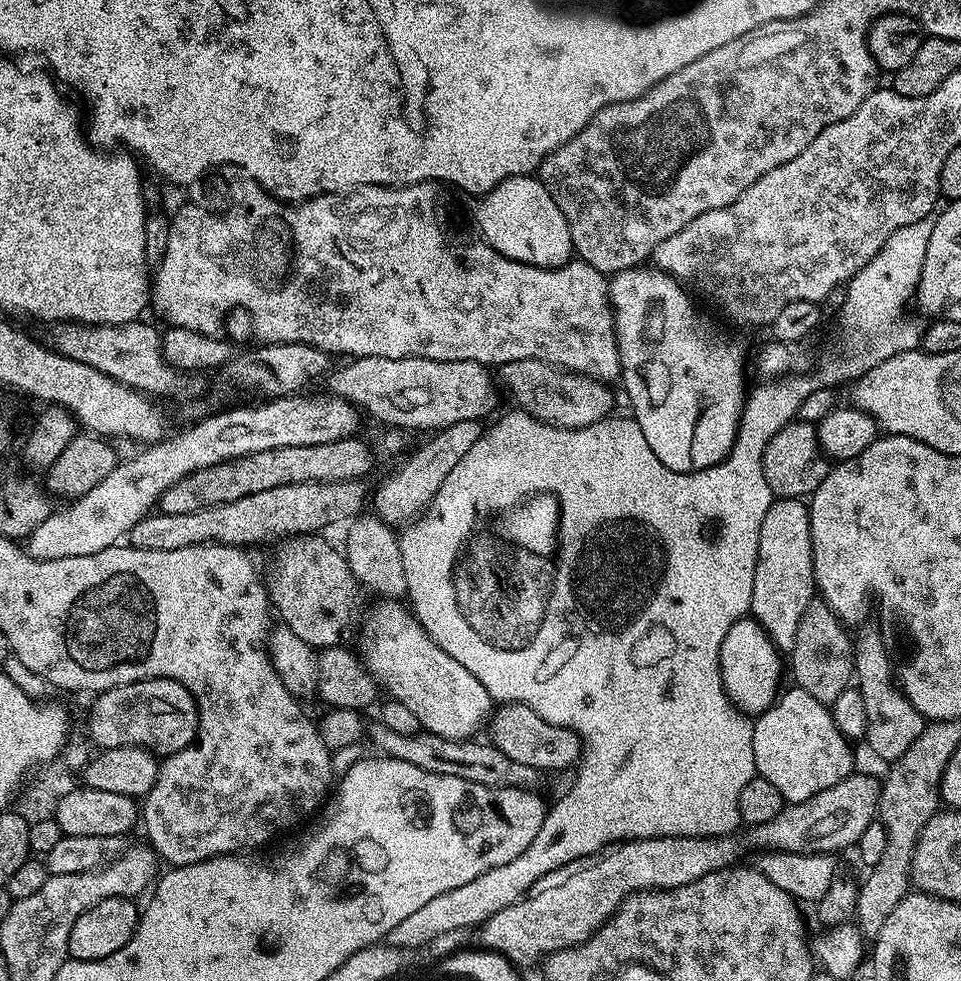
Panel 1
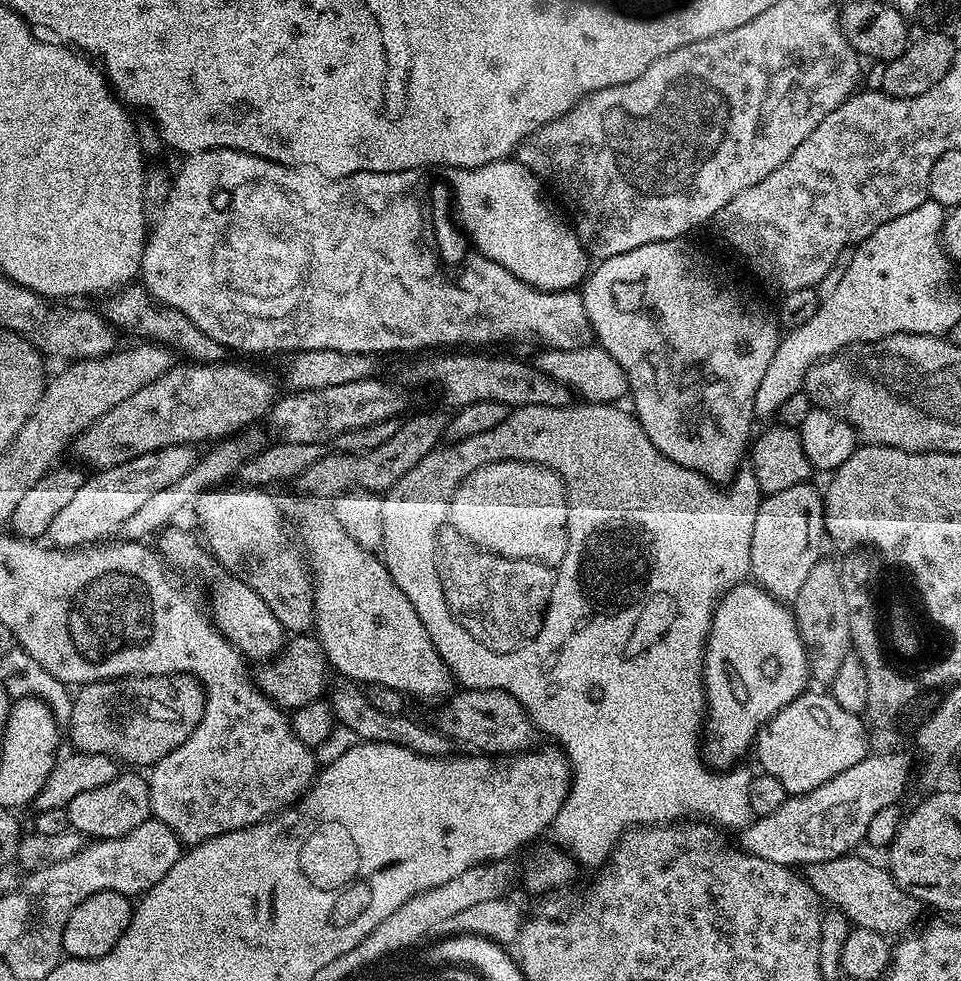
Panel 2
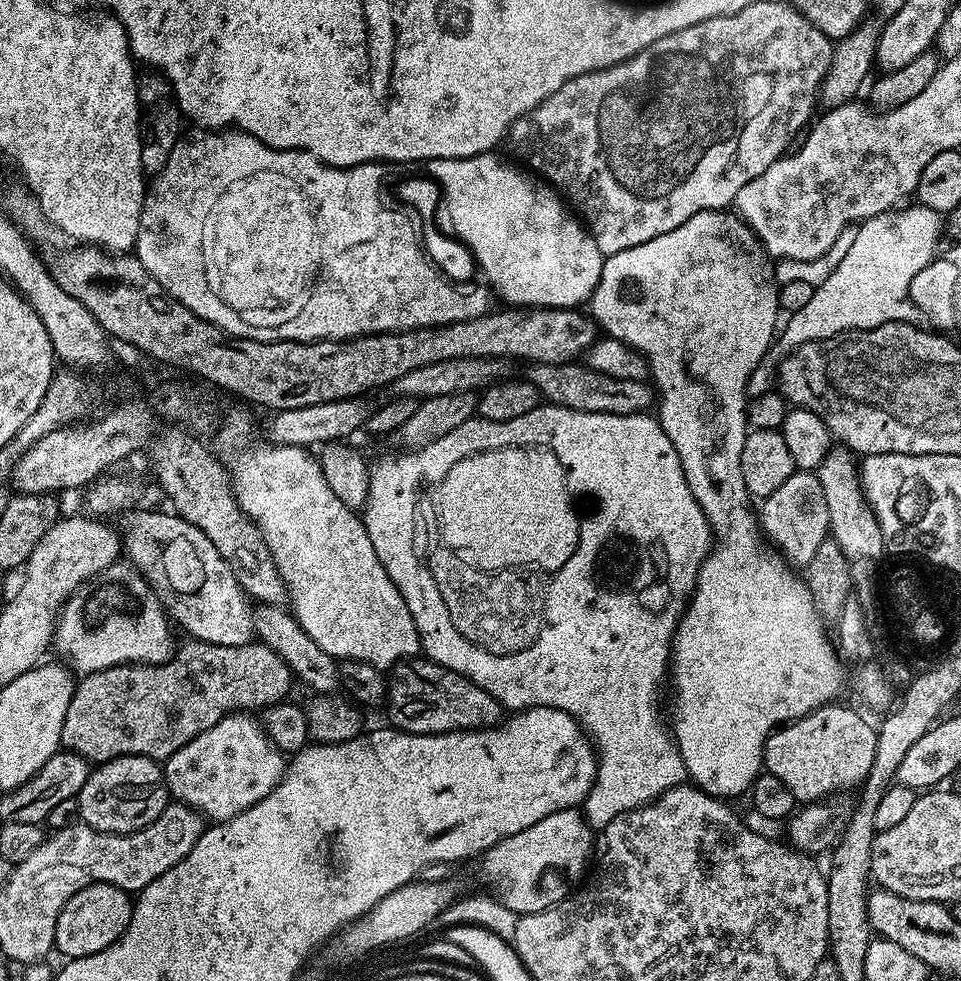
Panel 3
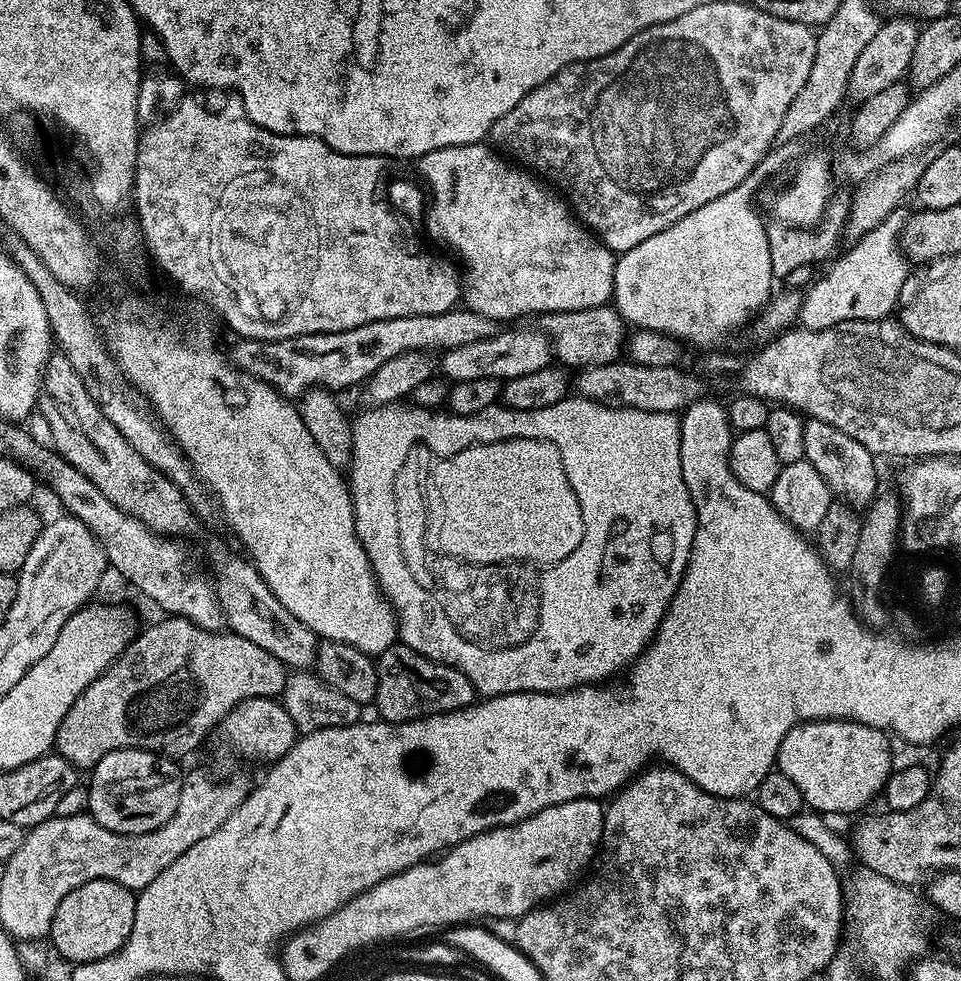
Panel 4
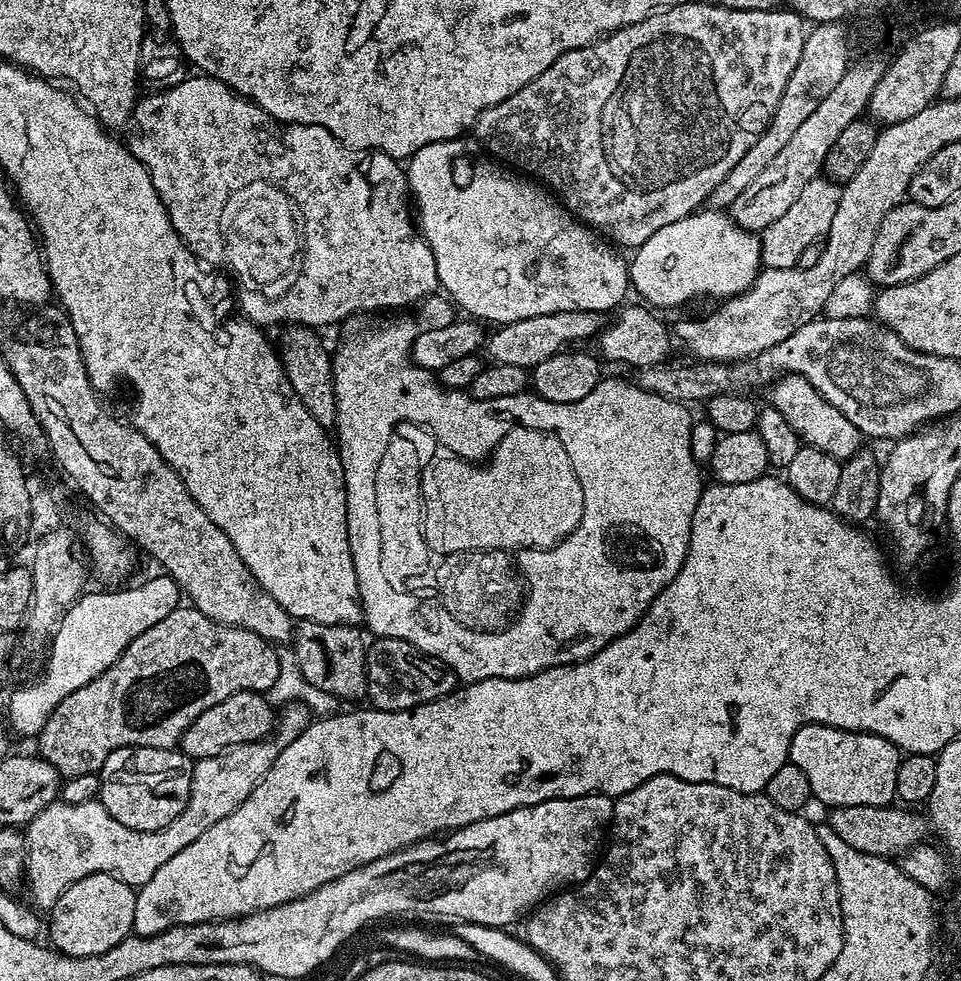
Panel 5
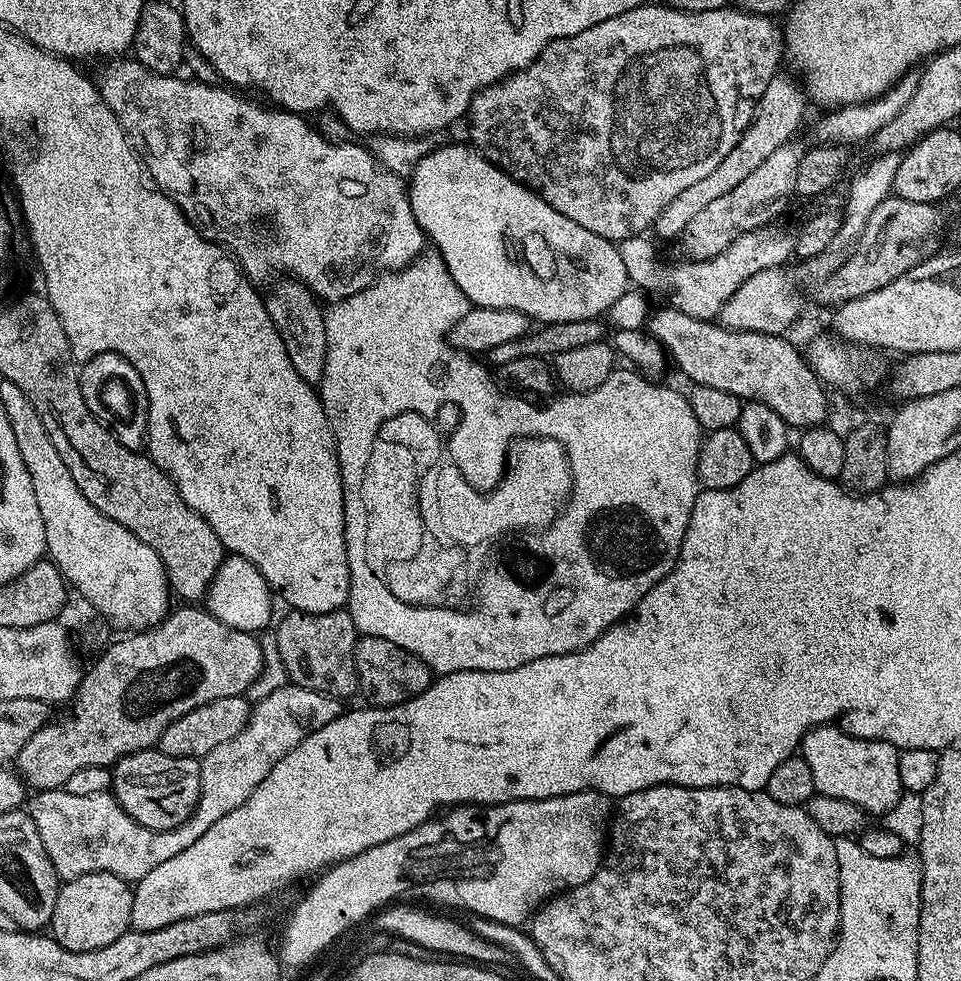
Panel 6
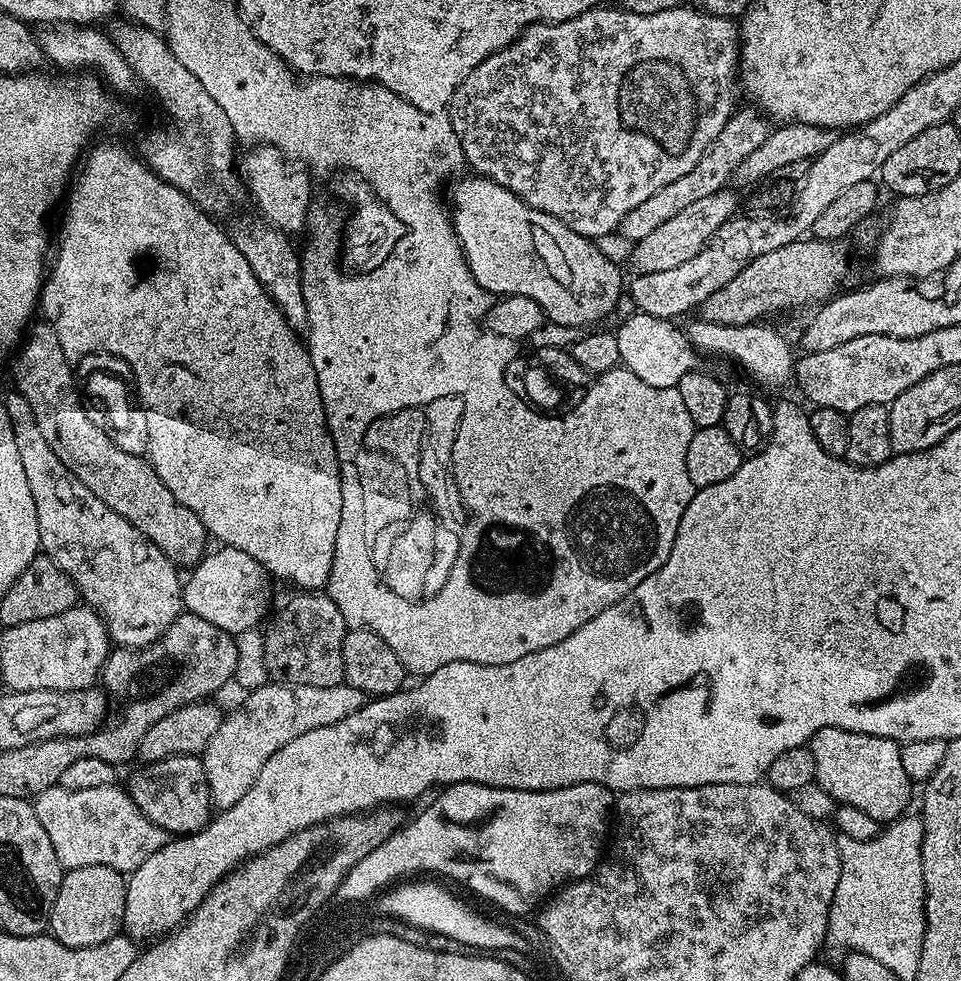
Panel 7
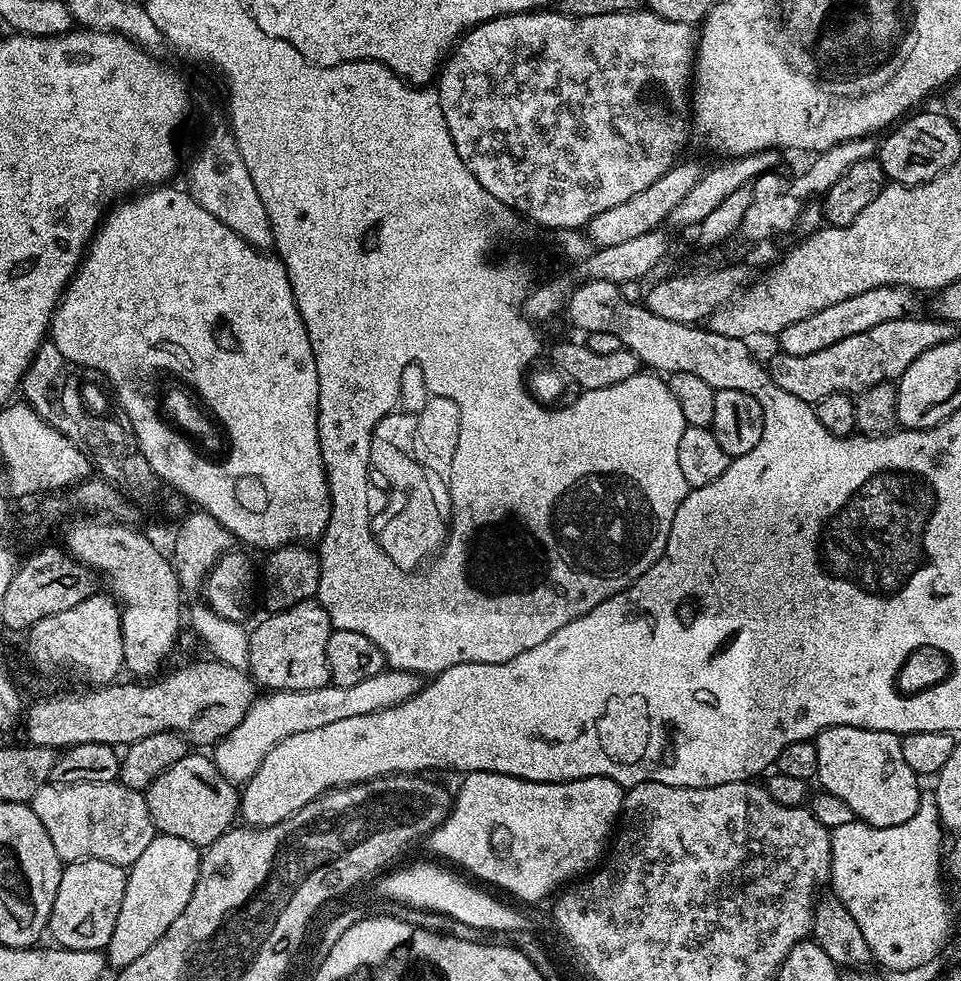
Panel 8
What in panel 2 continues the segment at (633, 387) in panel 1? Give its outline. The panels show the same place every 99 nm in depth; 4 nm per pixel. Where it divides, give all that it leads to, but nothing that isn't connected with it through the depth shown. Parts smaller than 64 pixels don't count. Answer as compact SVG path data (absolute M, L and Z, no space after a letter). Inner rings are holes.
M681 238L679 240L667 240L666 242L650 242L646 246L638 246L638 250L626 250L626 254L614 254L614 258L606 258L599 261L591 269L586 283L582 288L586 314L592 327L592 335L598 341L599 347L605 348L626 370L628 375L628 391L630 393L631 407L640 425L646 430L650 442L663 456L669 456L676 464L686 466L692 472L712 481L717 486L724 486L728 479L735 477L741 471L740 459L745 459L750 448L750 437L752 432L752 420L756 416L754 410L754 394L758 394L758 386L762 382L766 369L774 359L774 350L778 350L782 329L777 317L768 312L763 312L748 296L743 296L736 288L727 288L718 277L712 273L712 268L695 252L688 248L689 241Z

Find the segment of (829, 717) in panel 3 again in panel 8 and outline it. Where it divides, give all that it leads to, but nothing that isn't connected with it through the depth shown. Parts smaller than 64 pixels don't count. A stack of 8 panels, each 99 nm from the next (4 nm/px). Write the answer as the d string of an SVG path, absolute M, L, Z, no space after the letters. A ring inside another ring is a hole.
M834 726L823 728L814 737L818 750L818 770L815 779L820 780L819 787L823 791L834 794L834 798L842 798L846 806L850 806L853 817L863 820L865 824L872 824L876 828L898 826L902 822L914 818L920 805L922 789L919 788L918 777L910 766L906 766L906 758L902 758L901 737L895 732L870 730L869 728L855 728L854 726Z

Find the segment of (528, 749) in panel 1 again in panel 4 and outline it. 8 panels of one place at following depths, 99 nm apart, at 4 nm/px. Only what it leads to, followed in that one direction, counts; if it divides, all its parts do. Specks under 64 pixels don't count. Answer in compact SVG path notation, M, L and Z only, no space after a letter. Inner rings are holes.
M391 644L385 652L375 657L375 662L378 690L374 708L380 711L377 712L379 719L387 720L389 724L404 724L420 716L453 712L477 699L476 687L470 678L466 678L466 674L418 654L409 644Z

